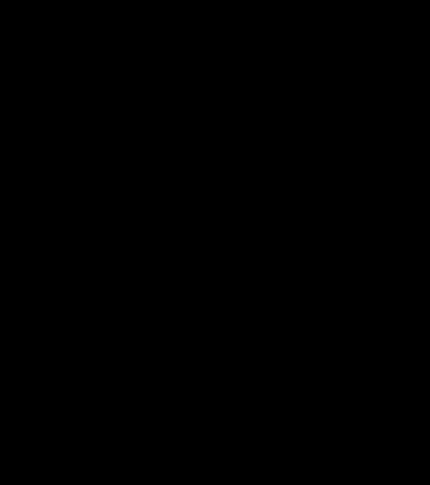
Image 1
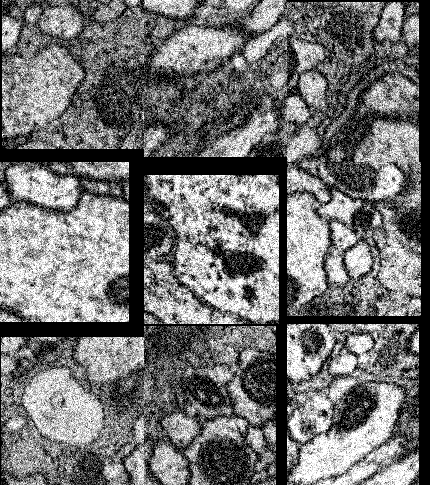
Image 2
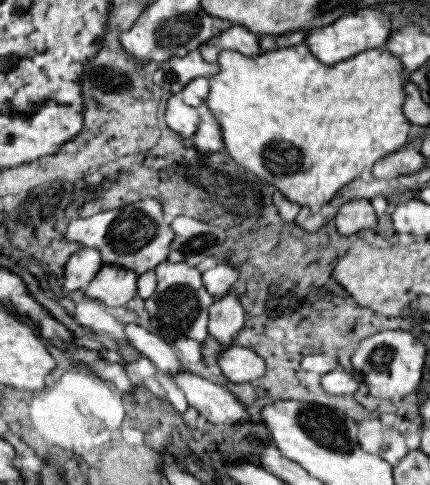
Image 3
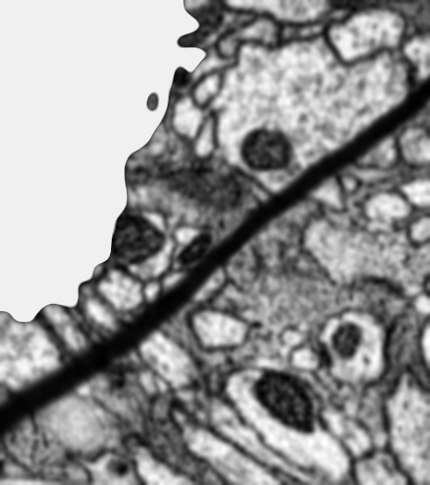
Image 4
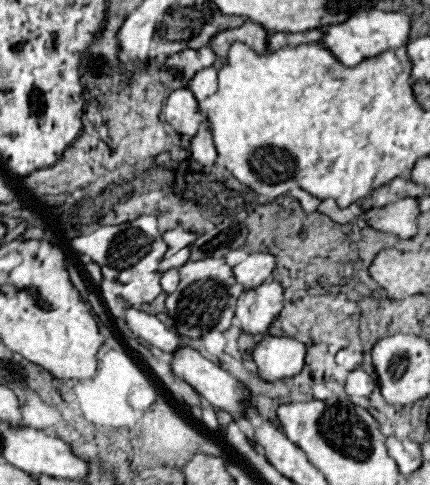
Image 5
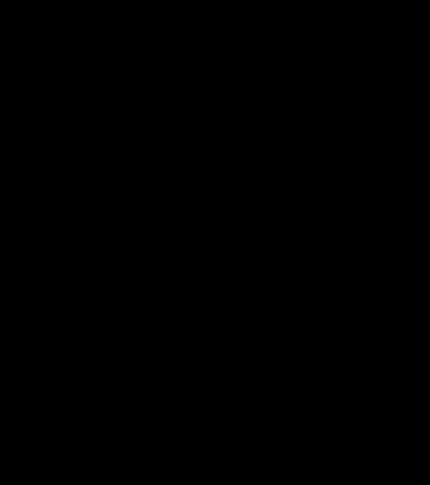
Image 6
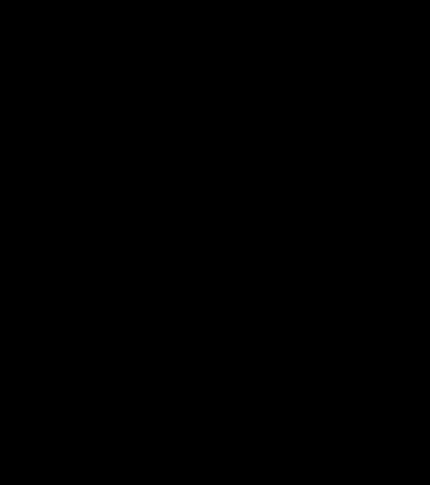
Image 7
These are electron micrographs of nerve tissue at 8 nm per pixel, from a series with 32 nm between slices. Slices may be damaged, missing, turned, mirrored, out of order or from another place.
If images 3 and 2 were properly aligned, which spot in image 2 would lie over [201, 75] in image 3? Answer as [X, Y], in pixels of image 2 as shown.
[336, 216]

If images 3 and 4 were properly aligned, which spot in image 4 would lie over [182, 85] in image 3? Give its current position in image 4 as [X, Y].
[195, 85]

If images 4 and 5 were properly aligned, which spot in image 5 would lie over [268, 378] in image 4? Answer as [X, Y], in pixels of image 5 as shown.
[330, 411]

